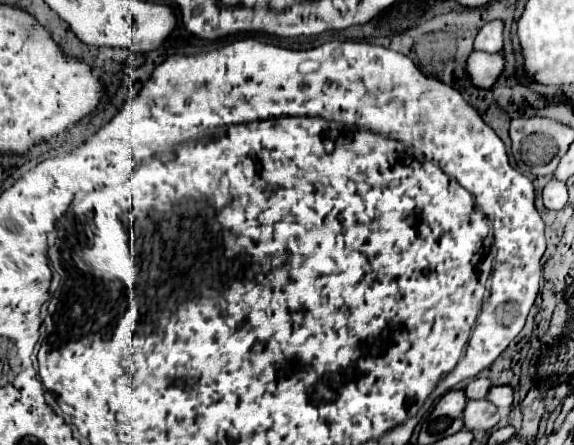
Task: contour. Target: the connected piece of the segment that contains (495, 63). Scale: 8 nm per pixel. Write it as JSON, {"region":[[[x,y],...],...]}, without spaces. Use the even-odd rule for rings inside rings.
{"region":[[[471,52],[467,58],[467,76],[475,88],[489,90],[503,70],[501,54],[487,52]]]}

